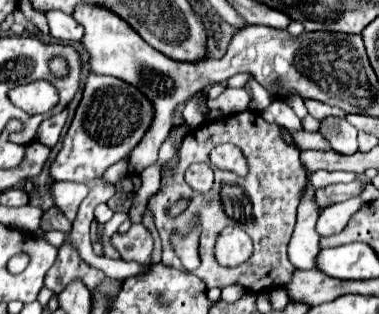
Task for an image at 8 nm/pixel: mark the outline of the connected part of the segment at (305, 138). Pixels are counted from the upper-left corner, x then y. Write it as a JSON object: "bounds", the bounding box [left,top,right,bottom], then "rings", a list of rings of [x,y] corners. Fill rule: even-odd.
{"bounds":[289,131,331,150],"rings":[[[289,131],[295,143],[302,150],[331,150],[330,142],[319,132]]]}

